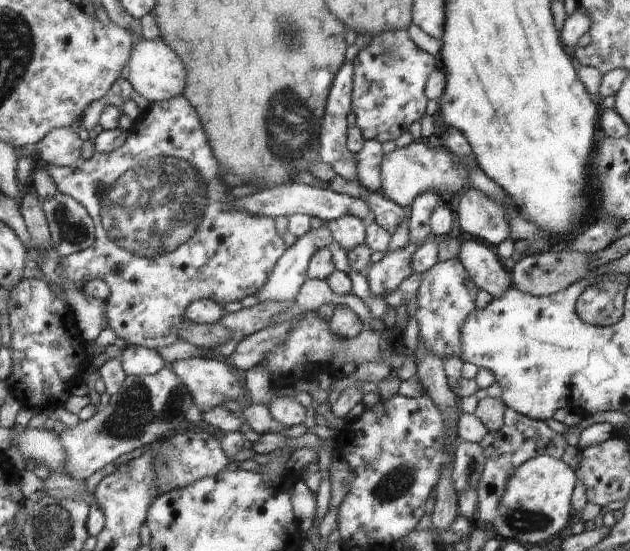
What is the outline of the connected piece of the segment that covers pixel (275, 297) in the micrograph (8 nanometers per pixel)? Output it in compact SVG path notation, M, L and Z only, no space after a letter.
M325 224L310 229L297 238L288 252L280 258L268 278L267 285L255 296L259 297L260 301L293 302L300 286L307 279L309 261L319 249L328 247L332 242L332 233Z

